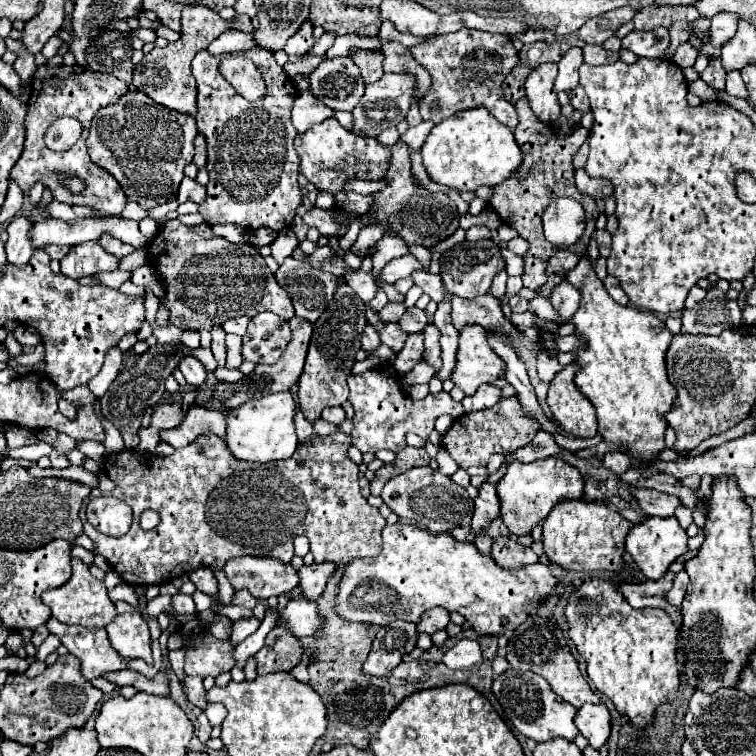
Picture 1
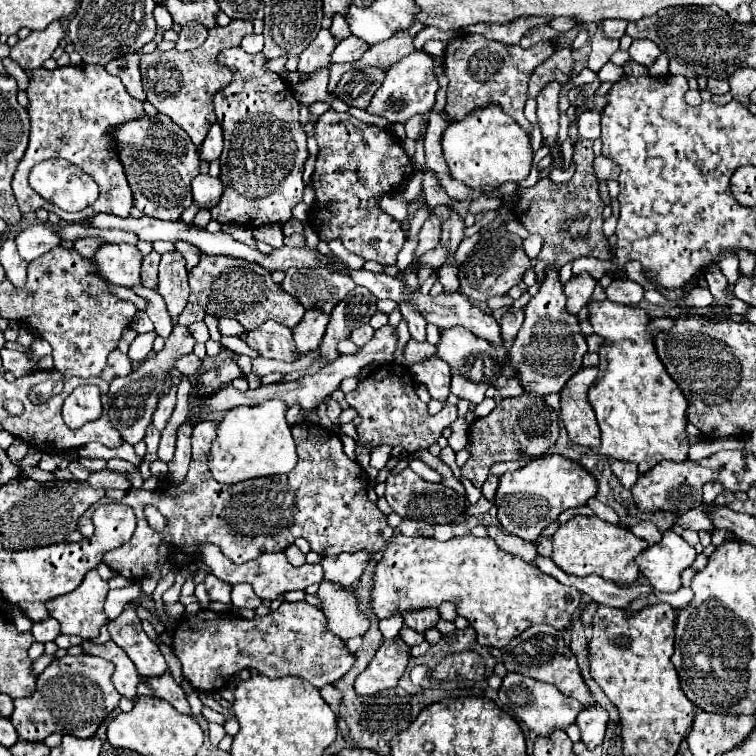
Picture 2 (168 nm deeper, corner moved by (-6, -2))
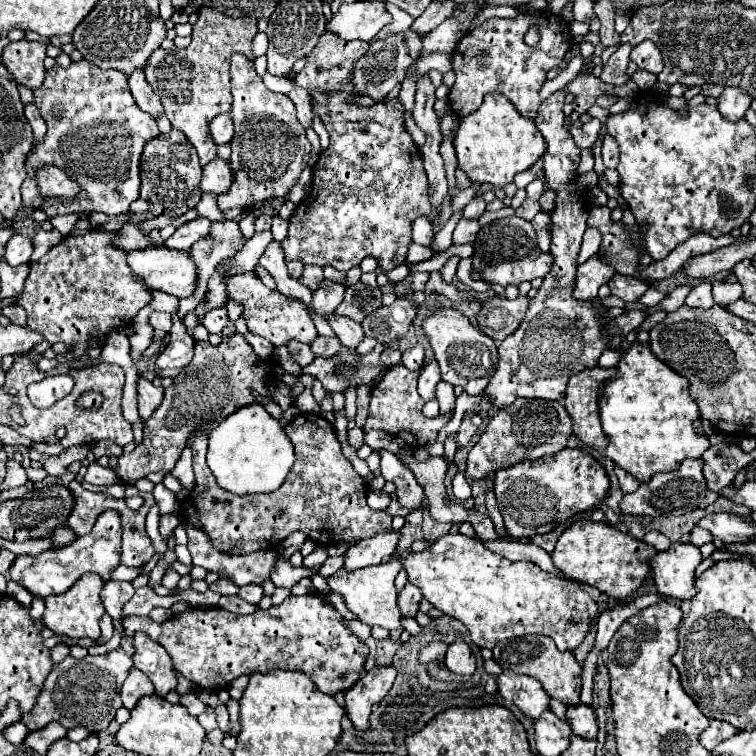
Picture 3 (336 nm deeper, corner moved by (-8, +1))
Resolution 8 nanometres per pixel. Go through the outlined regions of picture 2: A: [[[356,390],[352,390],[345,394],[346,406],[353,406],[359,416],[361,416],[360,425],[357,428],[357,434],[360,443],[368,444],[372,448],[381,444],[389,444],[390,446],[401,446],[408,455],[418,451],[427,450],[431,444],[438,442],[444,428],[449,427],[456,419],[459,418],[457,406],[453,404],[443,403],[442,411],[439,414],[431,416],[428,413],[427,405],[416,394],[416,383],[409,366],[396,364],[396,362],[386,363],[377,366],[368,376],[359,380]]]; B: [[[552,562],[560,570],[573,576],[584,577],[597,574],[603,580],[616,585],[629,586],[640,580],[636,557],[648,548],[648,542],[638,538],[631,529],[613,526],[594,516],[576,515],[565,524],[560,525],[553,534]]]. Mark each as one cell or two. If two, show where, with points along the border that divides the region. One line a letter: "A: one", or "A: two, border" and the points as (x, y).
A: one
B: one

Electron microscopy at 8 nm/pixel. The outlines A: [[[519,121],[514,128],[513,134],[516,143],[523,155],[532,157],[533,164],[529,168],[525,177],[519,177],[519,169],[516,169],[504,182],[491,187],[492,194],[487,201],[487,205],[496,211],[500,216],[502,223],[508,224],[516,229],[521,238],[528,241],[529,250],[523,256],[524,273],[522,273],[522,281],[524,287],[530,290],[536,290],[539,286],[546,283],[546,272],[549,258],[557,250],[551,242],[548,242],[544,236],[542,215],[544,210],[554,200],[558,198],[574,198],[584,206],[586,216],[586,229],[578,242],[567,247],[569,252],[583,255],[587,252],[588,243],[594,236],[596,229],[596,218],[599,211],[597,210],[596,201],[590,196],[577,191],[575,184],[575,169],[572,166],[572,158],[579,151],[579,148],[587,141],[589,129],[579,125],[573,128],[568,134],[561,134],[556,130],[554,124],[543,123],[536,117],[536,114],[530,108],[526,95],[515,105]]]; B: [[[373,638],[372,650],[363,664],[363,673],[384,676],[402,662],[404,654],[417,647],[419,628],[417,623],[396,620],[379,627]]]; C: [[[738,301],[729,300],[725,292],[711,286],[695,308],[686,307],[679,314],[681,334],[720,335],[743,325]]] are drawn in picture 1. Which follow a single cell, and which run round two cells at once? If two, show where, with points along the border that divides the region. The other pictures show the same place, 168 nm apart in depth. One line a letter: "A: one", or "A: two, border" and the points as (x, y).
A: one
B: one
C: one

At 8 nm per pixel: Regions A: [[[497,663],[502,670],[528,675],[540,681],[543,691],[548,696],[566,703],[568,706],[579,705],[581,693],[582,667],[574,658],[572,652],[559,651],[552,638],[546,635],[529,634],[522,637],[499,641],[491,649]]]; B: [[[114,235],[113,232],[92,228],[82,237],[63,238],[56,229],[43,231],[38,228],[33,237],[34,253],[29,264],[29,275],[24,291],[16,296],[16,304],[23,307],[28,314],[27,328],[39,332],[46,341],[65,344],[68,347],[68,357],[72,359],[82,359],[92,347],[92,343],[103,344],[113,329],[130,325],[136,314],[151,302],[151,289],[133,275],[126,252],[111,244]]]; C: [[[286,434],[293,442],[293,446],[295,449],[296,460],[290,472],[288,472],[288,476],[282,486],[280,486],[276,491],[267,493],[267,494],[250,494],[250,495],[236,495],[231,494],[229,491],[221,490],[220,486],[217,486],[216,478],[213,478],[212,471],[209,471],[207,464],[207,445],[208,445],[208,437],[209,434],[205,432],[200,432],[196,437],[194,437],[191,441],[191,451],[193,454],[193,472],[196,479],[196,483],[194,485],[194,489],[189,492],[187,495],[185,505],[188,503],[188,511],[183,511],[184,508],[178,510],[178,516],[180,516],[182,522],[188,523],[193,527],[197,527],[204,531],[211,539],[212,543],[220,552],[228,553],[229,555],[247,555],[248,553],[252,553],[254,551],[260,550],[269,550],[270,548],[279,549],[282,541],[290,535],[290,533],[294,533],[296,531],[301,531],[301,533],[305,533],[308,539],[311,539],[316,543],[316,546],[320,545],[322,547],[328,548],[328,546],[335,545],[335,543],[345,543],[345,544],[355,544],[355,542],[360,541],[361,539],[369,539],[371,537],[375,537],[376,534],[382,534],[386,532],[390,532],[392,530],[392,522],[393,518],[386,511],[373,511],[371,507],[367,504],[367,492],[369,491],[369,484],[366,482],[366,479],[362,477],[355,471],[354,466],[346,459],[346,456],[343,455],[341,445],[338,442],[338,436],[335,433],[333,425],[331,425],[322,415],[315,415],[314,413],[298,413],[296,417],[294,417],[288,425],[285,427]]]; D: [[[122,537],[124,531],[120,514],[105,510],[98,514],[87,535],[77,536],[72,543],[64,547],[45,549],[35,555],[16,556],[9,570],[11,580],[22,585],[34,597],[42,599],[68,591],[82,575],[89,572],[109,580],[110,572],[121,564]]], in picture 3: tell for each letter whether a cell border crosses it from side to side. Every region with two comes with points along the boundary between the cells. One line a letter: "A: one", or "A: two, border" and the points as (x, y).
A: one
B: two, border (63, 238), (39, 258), (31, 262)
C: one
D: one

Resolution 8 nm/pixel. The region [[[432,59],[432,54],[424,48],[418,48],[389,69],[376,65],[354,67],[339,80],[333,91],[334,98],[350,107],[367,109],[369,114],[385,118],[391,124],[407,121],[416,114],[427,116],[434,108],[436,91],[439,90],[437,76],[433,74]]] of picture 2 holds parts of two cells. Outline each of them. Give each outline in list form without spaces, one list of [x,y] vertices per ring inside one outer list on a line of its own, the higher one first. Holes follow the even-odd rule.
[[[418,48],[395,62],[387,69],[385,80],[374,93],[367,112],[385,118],[391,124],[407,121],[416,114],[427,116],[434,108],[436,91],[439,90],[437,76],[433,74],[432,59],[432,54],[426,52],[424,48]]]
[[[370,65],[346,71],[333,91],[334,98],[353,108],[367,109],[374,93],[385,80],[387,69]]]

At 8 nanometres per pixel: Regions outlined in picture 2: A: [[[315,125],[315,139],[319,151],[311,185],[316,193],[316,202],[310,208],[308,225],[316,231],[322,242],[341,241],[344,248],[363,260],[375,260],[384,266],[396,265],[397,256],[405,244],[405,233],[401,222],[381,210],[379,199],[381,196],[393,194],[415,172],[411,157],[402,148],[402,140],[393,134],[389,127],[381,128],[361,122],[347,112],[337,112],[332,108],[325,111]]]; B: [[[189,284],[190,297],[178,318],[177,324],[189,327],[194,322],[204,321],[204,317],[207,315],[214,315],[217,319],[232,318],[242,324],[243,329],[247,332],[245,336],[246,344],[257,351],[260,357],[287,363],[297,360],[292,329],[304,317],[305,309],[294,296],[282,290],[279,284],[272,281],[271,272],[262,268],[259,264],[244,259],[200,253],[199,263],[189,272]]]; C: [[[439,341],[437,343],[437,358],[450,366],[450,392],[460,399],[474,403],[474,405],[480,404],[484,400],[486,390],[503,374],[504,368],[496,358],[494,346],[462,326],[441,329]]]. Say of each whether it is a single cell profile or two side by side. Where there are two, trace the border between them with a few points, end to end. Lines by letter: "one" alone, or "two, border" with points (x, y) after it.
A: one
B: two, border (291, 329), (276, 321), (266, 320), (256, 329), (251, 329), (247, 332)
C: one

